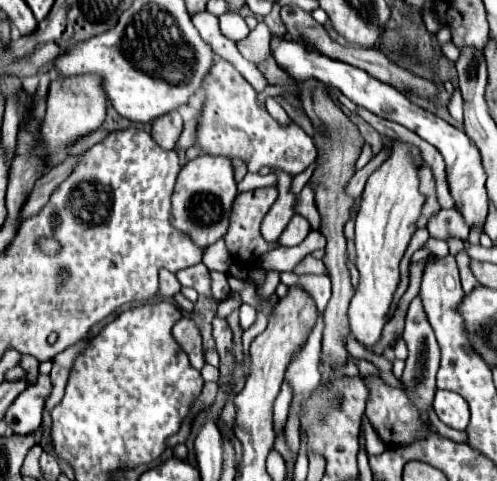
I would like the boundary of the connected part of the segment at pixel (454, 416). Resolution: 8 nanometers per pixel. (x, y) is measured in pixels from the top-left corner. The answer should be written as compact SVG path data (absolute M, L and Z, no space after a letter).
M438 389L434 397L434 411L440 417L440 421L444 421L452 429L464 431L466 425L470 423L468 403L458 393Z

